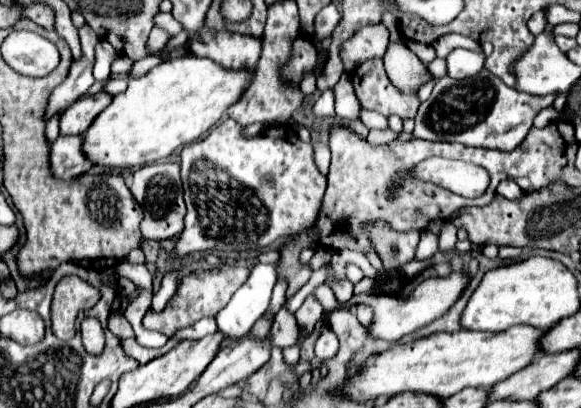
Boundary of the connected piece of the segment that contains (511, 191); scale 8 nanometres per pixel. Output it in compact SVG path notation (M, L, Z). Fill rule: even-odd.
M511 180L501 182L501 184L499 184L499 188L497 188L497 192L499 192L499 195L501 196L509 198L509 200L517 200L517 198L525 196L525 192L523 192L515 182L511 182Z

